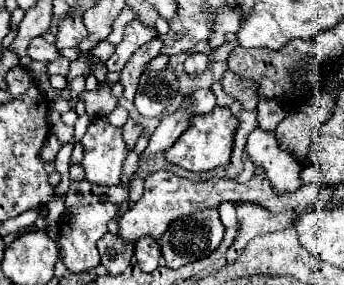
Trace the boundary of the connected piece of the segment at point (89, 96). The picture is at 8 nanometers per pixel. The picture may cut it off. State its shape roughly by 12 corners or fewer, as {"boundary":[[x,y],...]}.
{"boundary":[[109,72],[94,91],[79,94],[90,120],[108,116],[118,104],[111,86],[119,73]]}

